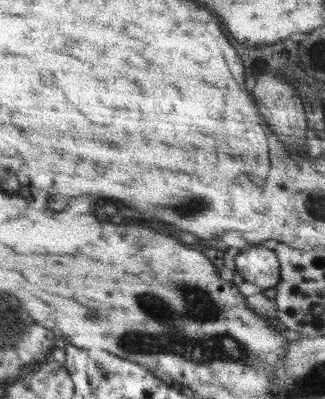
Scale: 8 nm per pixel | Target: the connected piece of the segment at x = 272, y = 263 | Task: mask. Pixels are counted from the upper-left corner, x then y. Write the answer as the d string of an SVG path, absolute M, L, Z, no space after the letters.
M251 244L245 248L236 256L236 271L245 281L254 283L264 290L275 287L281 278L275 251L265 246Z

